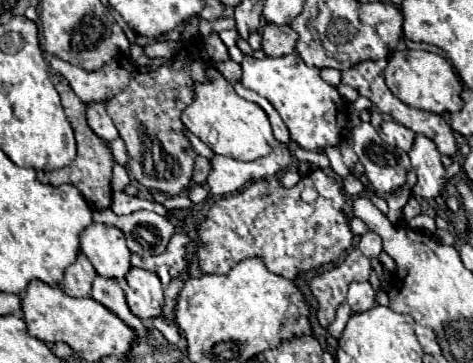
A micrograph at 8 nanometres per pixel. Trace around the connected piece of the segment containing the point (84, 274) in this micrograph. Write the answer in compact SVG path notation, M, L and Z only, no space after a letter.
M79 254L75 264L71 264L65 270L65 282L63 282L65 294L75 296L75 298L89 296L95 276L97 276L97 272L93 270L91 262L85 258L85 254Z

